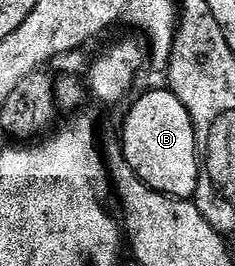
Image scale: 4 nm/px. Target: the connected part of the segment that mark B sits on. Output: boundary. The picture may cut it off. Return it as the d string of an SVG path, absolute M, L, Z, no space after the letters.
M169 88L150 90L135 100L122 122L120 145L132 172L136 172L144 184L170 198L193 199L198 191L200 169L198 141L188 108L180 104Z

